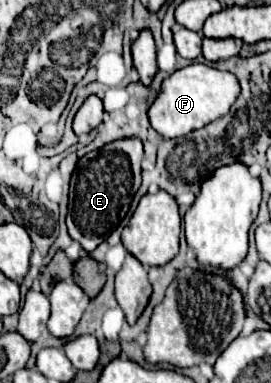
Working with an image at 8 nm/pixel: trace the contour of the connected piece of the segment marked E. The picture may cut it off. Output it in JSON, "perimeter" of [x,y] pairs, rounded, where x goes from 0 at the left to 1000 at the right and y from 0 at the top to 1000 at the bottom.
{"perimeter":[[[454,358],[358,394],[328,394],[284,420],[255,493],[247,598],[314,655],[336,661],[461,572],[483,520],[520,483],[520,415],[528,373],[513,358]]]}

